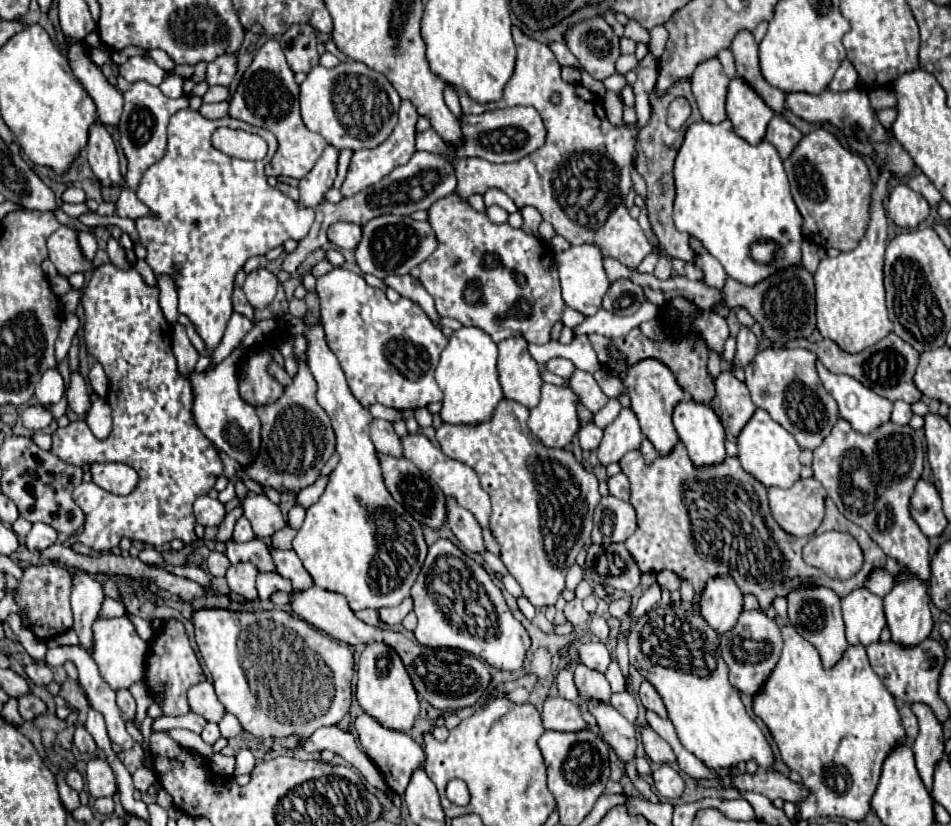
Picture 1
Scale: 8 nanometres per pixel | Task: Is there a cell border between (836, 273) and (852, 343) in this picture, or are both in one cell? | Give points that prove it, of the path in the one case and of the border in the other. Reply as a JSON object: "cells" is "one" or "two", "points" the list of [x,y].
{"cells":"one","points":[[851,309]]}

